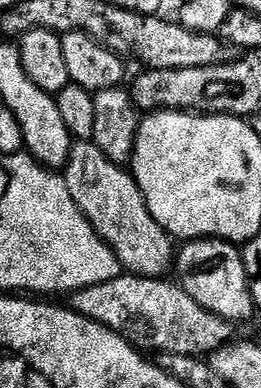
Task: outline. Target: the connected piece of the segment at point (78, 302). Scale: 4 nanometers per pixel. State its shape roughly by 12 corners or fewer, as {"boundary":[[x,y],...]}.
{"boundary":[[121,274],[70,306],[141,349],[211,357],[233,325],[179,283]]}

